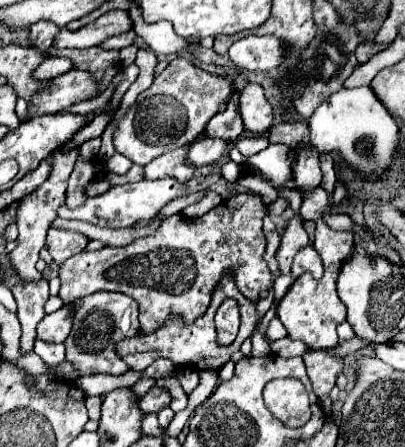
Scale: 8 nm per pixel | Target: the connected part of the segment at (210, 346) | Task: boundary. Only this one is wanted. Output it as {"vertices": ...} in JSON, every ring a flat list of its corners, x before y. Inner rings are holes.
{"vertices":[[231,274,221,277,221,281,217,283,215,287,215,293,211,297,211,303,207,307,207,311,195,319,195,323,191,325,185,325,177,315,171,315,171,319,167,319,163,323,163,327,159,327,157,331,149,333,149,335,143,335,143,333,137,333,135,337,131,339,123,339,115,345,115,351,123,357,123,355,129,355,129,353,143,353,143,351,155,351,159,353,159,357,165,357,165,359,171,359,177,367,197,367,199,371,219,371,223,367,223,363,227,363,231,359,231,353,239,351,241,343,253,333,253,327,255,327,255,319,257,319,257,311,255,311,255,303,247,303,247,299,243,299,243,295,239,293,233,276],[225,297,233,297,237,299,239,303,239,311,241,311,241,327,239,327,239,335,237,339,229,345,229,347,219,347,215,343,215,323,213,323,213,315,219,307,219,303,225,299]]}

